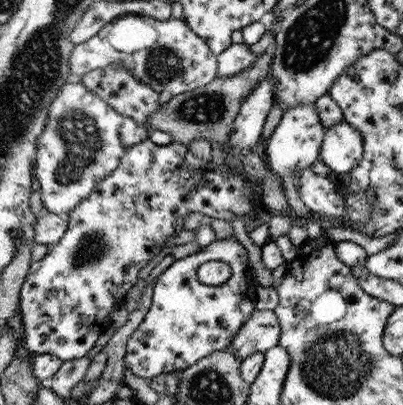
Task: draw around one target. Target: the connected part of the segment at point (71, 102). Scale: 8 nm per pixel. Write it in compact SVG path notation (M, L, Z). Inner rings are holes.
M80 79L66 81L52 99L48 110L48 122L37 139L37 156L34 165L35 187L40 189L42 204L48 211L61 216L68 213L82 203L96 186L107 178L110 173L120 165L121 157L132 146L148 140L149 130L138 125L136 121L121 116L107 102L88 90Z

